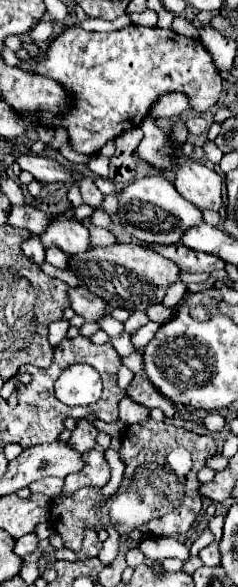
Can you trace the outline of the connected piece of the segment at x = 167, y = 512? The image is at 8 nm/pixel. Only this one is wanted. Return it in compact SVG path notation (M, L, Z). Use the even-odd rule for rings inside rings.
M151 418L141 424L133 424L125 430L121 441L121 460L125 464L125 476L117 494L103 504L97 502L97 496L101 492L97 488L81 488L71 496L57 496L51 504L49 522L53 530L61 534L65 548L73 552L81 548L85 528L101 530L101 526L113 526L121 534L141 530L153 536L185 534L201 510L197 472L215 454L217 446L209 436L199 436L183 428L169 426L165 422L155 422ZM177 446L193 454L193 470L187 476L177 476L167 464L167 454Z

